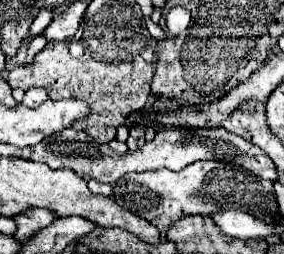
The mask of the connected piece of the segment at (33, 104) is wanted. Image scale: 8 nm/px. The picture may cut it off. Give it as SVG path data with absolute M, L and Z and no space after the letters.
M30 87L26 93L24 93L24 99L22 99L22 104L30 108L37 108L40 103L44 103L48 99L48 93L40 87Z

